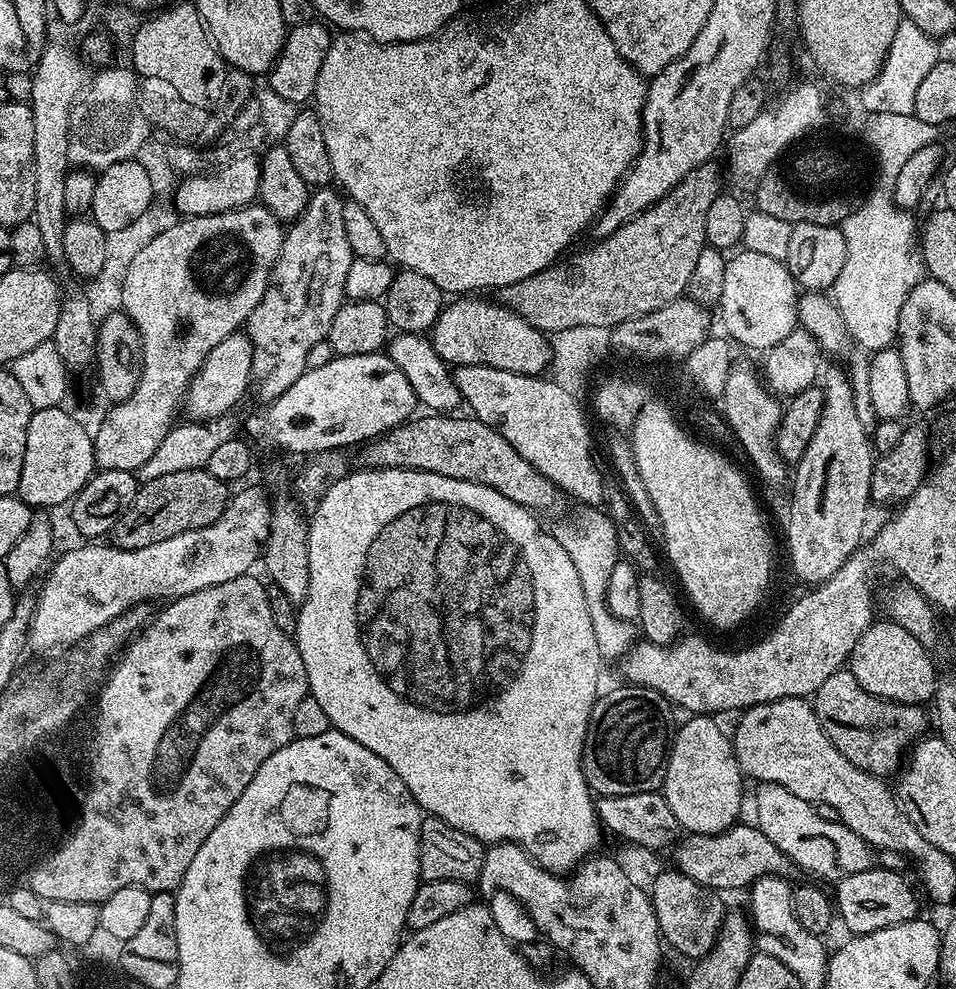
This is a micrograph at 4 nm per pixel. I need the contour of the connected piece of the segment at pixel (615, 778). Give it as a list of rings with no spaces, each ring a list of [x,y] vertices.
[[[623,687],[616,688],[613,692],[606,693],[605,696],[604,693],[597,695],[596,704],[588,719],[584,752],[580,755],[580,761],[584,767],[584,777],[588,787],[597,797],[655,792],[664,782],[664,768],[668,764],[670,747],[668,723],[672,720],[673,709],[668,699],[652,688]]]

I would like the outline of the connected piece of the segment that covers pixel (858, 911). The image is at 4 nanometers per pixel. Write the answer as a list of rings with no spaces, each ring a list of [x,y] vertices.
[[[873,866],[862,874],[850,874],[850,878],[835,881],[834,912],[839,923],[841,920],[849,928],[849,933],[861,936],[917,919],[916,892],[903,879],[901,873]]]

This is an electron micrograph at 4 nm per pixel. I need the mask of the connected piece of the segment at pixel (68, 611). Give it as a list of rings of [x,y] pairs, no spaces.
[[[244,488],[237,496],[235,493],[229,499],[226,510],[222,510],[222,518],[210,526],[186,530],[186,534],[174,534],[173,538],[139,547],[138,550],[128,551],[113,544],[104,546],[102,542],[86,542],[84,546],[66,551],[60,558],[58,556],[45,575],[47,578],[40,590],[40,597],[37,595],[34,600],[27,651],[59,653],[87,641],[93,632],[105,628],[111,620],[123,617],[127,608],[143,600],[173,600],[210,586],[218,586],[222,582],[230,582],[230,578],[249,575],[255,569],[252,567],[261,559],[270,534],[273,505],[268,502],[268,492],[260,488]]]

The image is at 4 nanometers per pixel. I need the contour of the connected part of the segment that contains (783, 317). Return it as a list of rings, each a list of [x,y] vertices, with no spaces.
[[[747,250],[737,251],[736,254],[736,257],[728,260],[726,278],[722,282],[722,298],[718,305],[720,316],[724,319],[723,331],[739,347],[741,344],[744,348],[767,350],[778,346],[786,334],[798,327],[797,282],[785,261],[766,258]]]

